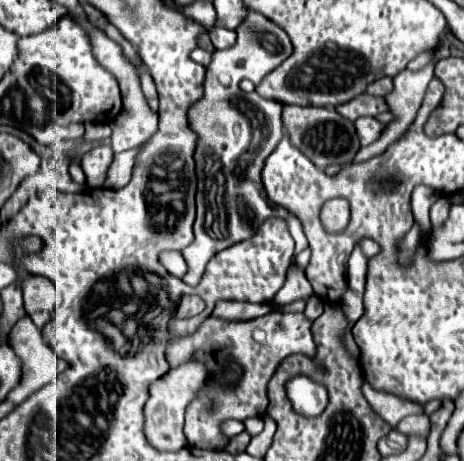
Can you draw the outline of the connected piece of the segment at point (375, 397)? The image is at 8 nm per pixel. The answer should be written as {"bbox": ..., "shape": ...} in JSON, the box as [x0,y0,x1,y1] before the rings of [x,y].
{"bbox":[363,377,425,428],"shape":[[[363,377],[363,397],[369,401],[373,411],[388,422],[392,428],[395,428],[405,415],[423,415],[425,413],[419,403],[373,389],[365,377]]]}

